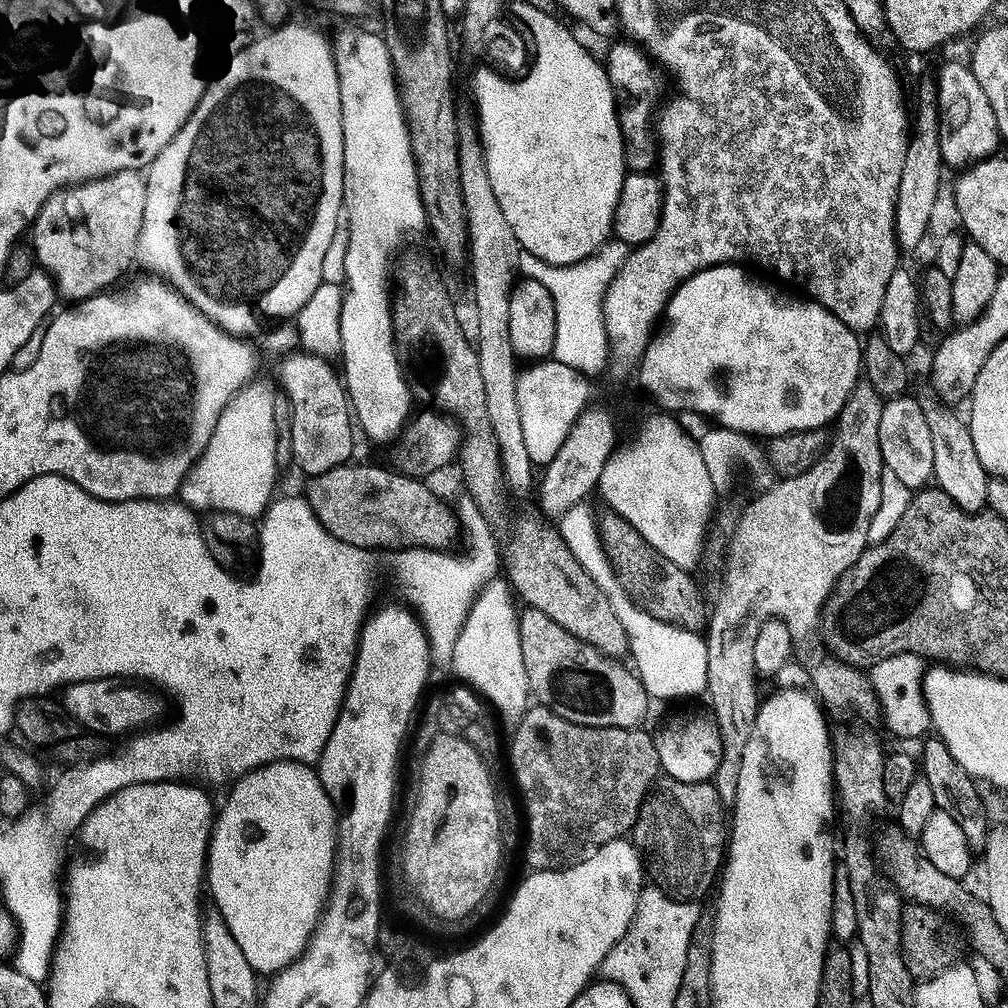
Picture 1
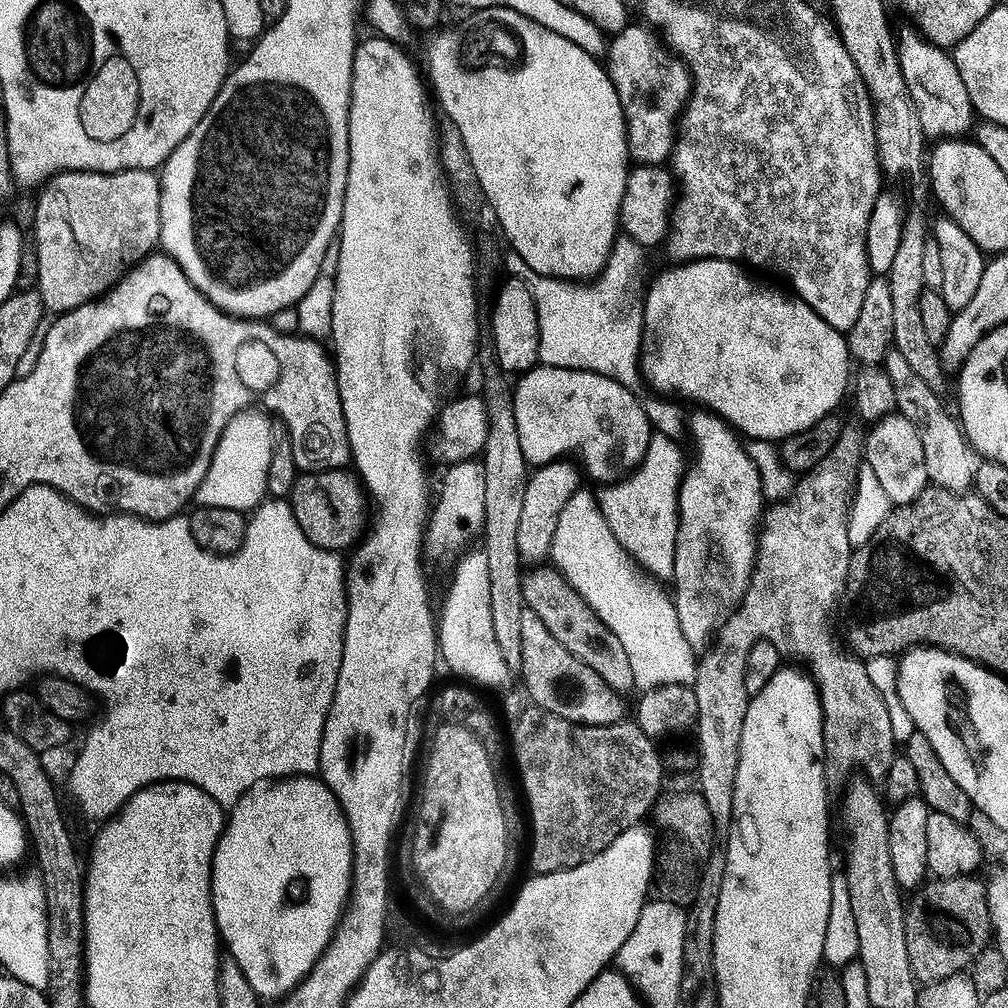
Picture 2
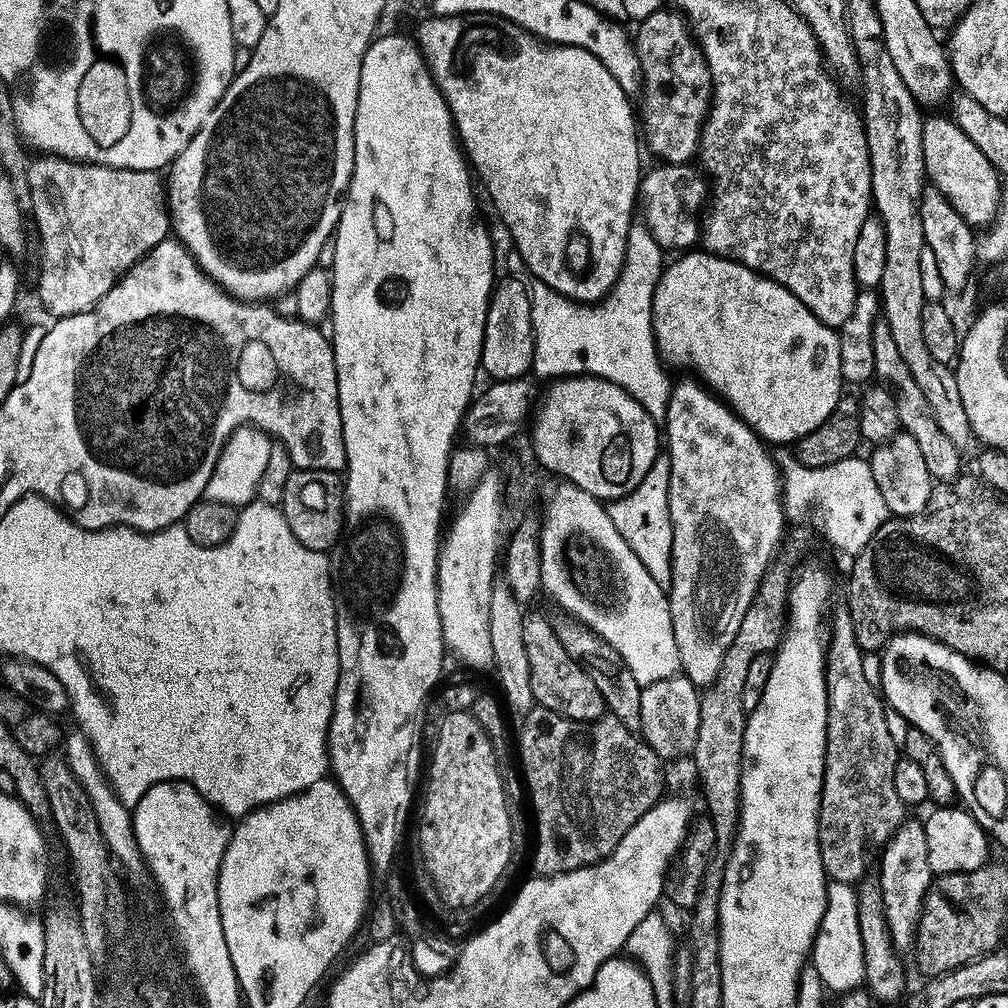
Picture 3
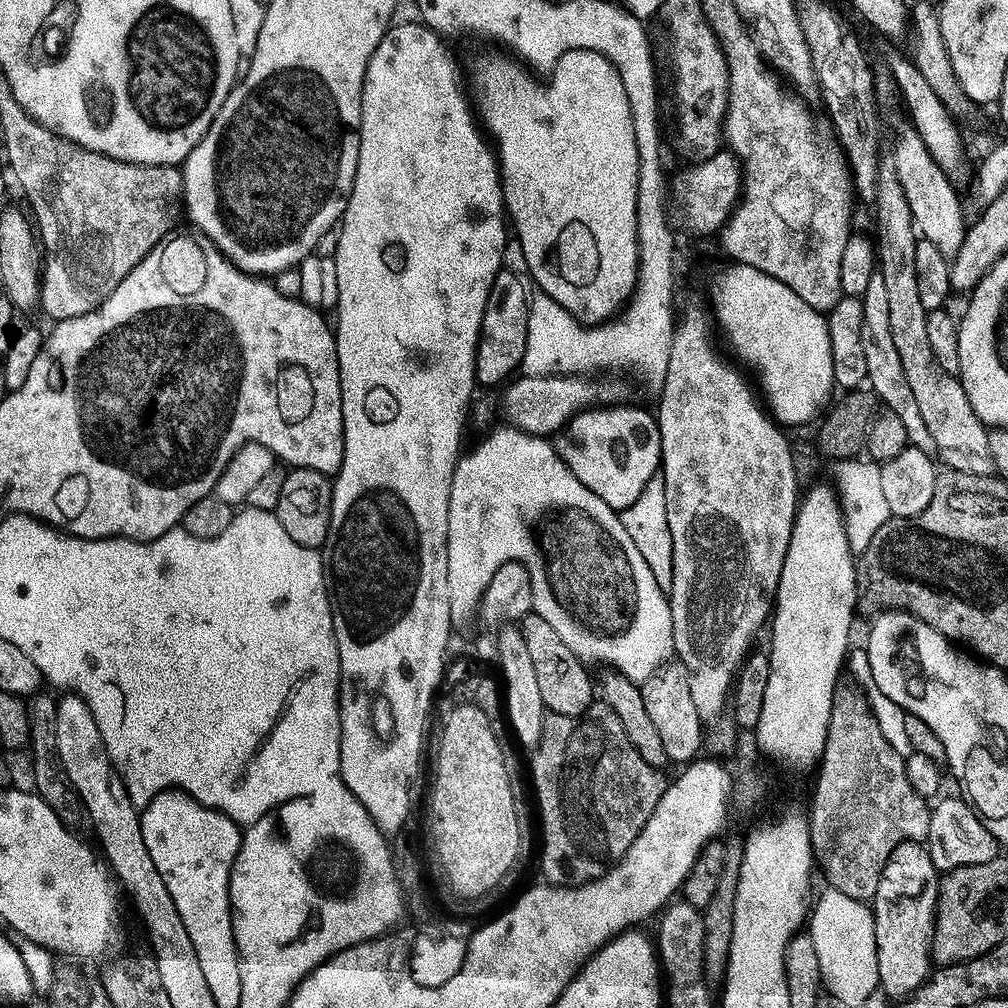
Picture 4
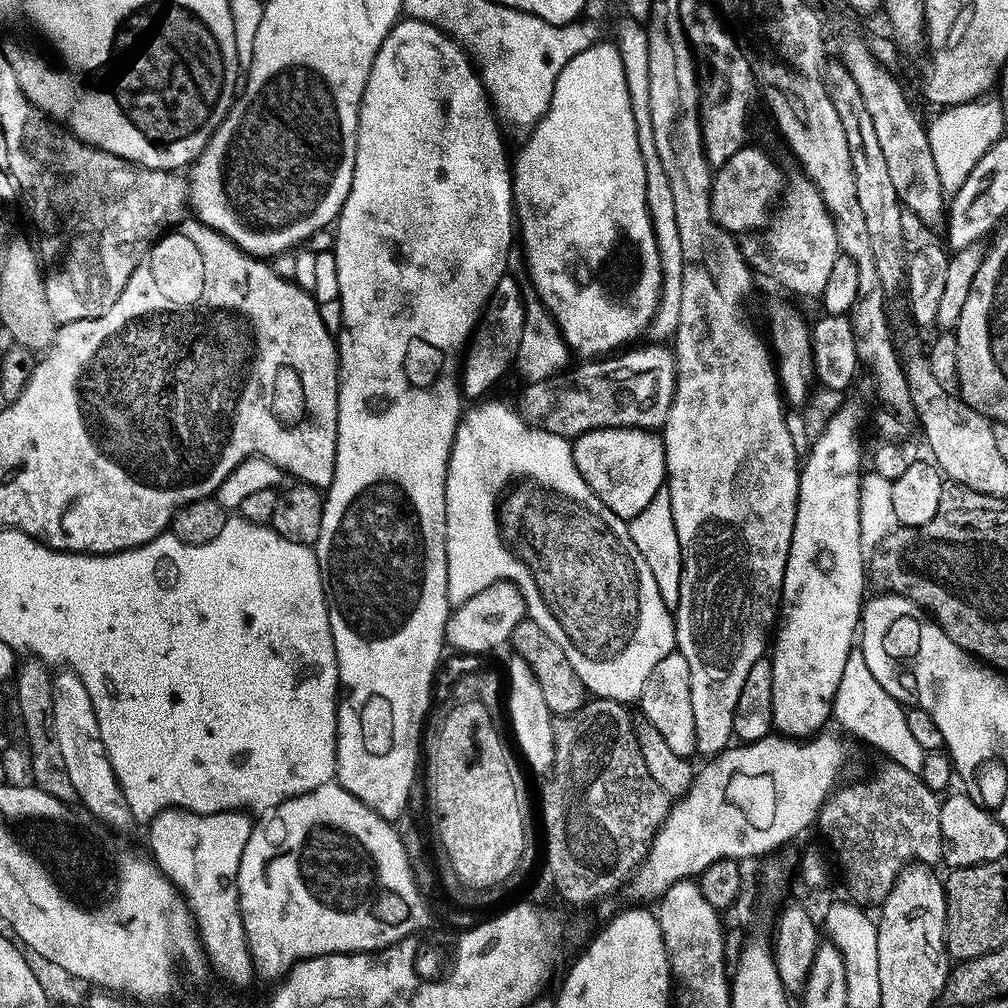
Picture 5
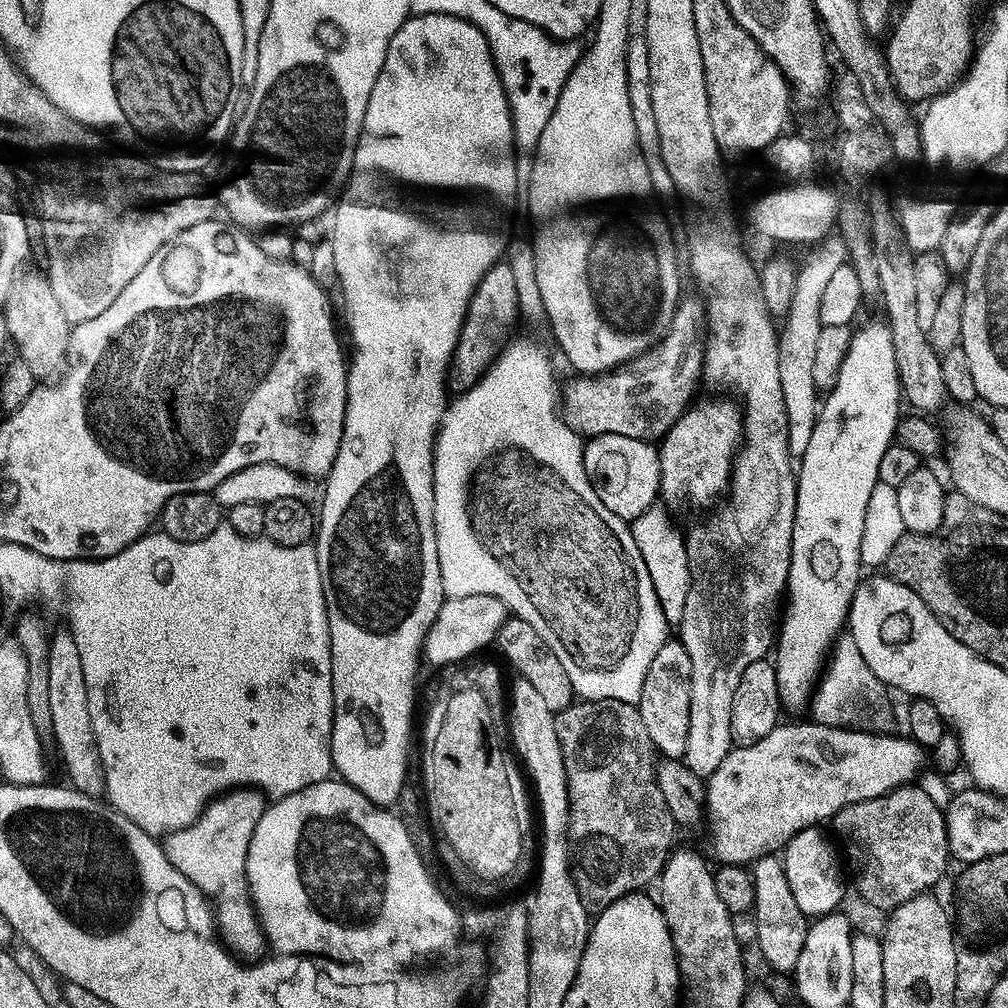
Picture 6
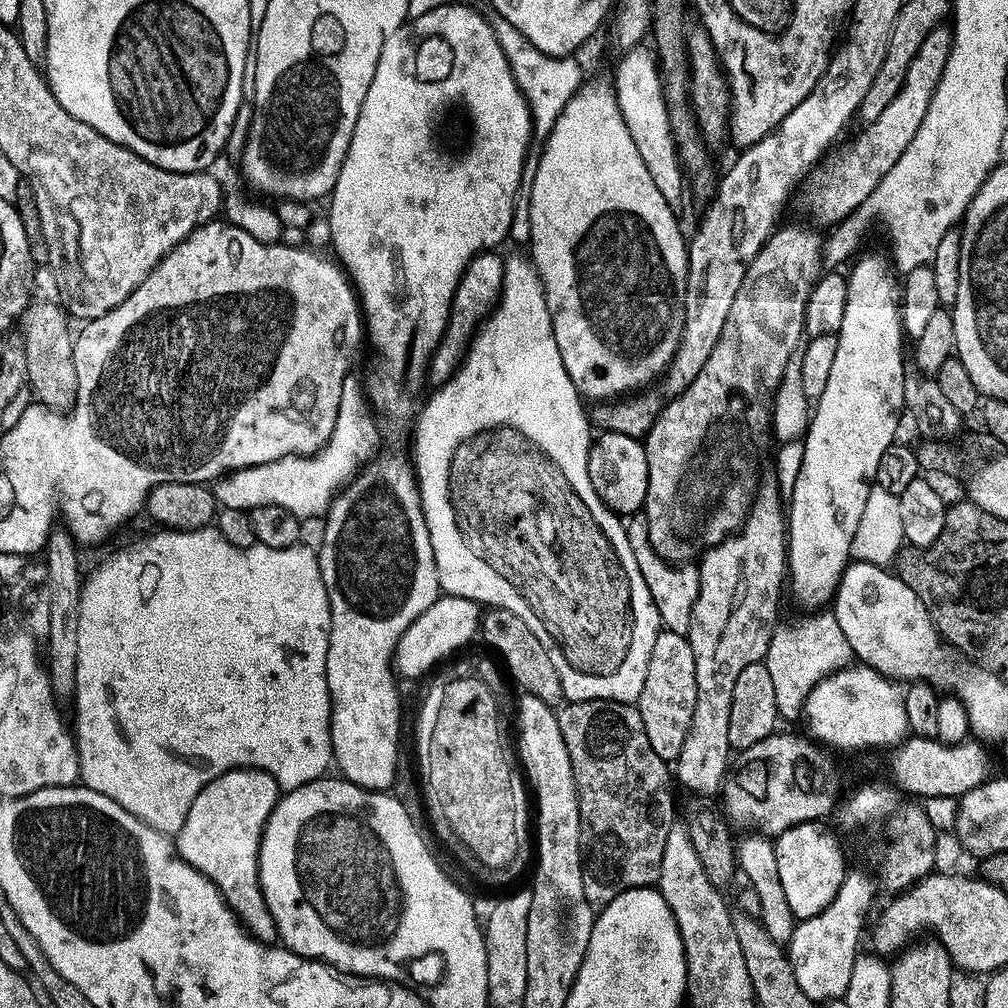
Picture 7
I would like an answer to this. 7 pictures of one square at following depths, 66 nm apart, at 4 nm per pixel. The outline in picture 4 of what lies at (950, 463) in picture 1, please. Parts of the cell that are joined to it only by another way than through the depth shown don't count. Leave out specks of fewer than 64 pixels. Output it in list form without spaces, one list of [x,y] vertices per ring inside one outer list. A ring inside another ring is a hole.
[[[883,290],[871,297],[872,317],[866,320],[866,353],[870,361],[870,376],[876,379],[875,394],[879,403],[887,411],[897,415],[906,428],[909,445],[929,454],[936,452],[936,443],[929,427],[926,426],[922,413],[918,411],[918,401],[914,398],[916,391],[914,378],[910,378],[910,366],[906,366],[906,358],[902,355],[902,346],[898,346],[898,336],[894,334],[894,314],[890,311],[890,298],[886,298]]]

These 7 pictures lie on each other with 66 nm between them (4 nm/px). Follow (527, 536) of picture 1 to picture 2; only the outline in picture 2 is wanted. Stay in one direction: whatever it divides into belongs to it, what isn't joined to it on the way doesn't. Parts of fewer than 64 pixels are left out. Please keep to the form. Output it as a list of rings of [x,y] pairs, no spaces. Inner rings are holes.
[[[552,566],[544,567],[533,567],[533,572],[523,577],[527,611],[538,614],[550,634],[554,634],[554,638],[558,638],[566,650],[573,652],[577,660],[601,676],[611,686],[613,693],[633,691],[636,679],[630,670],[630,658],[626,658],[622,642],[618,642],[616,635],[600,621],[596,611],[577,594],[560,571]]]

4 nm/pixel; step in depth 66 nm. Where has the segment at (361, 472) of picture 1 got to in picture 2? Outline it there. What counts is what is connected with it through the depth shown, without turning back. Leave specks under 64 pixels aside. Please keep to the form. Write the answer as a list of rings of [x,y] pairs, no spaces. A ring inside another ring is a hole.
[[[347,467],[297,475],[290,503],[294,518],[308,541],[334,553],[339,553],[340,548],[351,549],[365,535],[370,520],[370,500],[366,489],[359,475]]]

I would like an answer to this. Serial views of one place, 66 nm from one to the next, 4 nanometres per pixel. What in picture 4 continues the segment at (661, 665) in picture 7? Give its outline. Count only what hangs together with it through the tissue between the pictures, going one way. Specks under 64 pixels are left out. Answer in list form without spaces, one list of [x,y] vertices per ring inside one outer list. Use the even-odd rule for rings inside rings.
[[[670,662],[664,665],[643,681],[641,692],[650,719],[661,735],[662,746],[665,747],[669,761],[686,764],[694,760],[701,753],[699,750],[702,750],[704,744],[704,724],[698,718],[698,710],[691,697],[689,672],[684,664]]]

